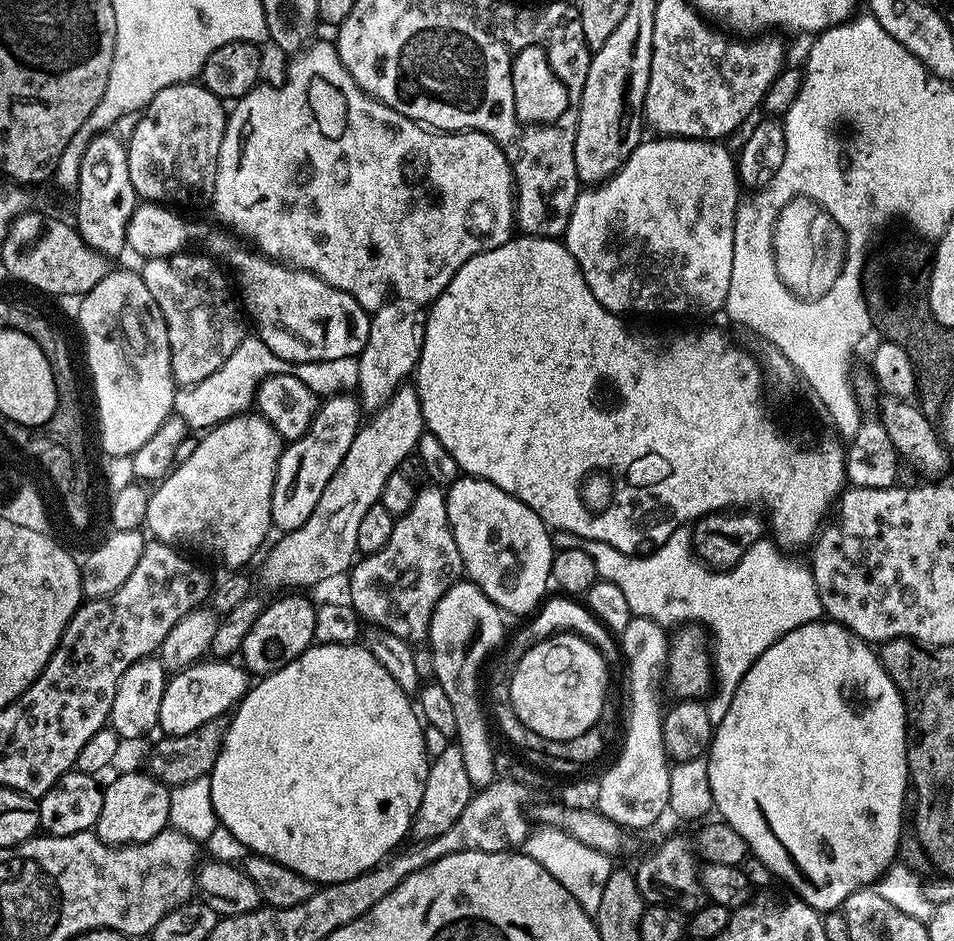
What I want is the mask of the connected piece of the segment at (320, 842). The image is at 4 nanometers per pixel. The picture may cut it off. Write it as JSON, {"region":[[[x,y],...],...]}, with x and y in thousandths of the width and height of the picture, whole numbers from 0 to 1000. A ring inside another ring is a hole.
{"region":[[[328,683],[316,697],[308,699],[308,704],[296,708],[296,712],[269,722],[242,758],[233,797],[218,825],[220,848],[223,850],[230,879],[239,883],[254,900],[260,901],[256,903],[289,914],[296,920],[317,929],[332,942],[363,937],[375,929],[387,927],[416,904],[425,896],[423,887],[427,889],[432,883],[432,871],[442,852],[442,840],[447,835],[451,811],[444,791],[444,776],[445,770],[434,751],[433,741],[426,739],[413,721],[409,721],[408,713],[400,708],[400,704],[392,699],[386,689],[376,683]]]}

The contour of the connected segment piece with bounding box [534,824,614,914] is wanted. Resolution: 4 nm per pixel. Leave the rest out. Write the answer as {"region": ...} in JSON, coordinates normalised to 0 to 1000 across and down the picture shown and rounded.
{"region":[[[566,876],[563,881],[563,884],[562,881],[560,884],[560,909],[564,920],[568,920],[568,925],[573,925],[575,929],[581,929],[581,933],[589,937],[589,942],[593,942],[597,950],[602,950],[602,959],[606,959],[610,967],[618,971],[625,970],[628,961],[631,960],[631,946],[635,942],[635,933],[639,933],[644,921],[643,911],[631,903],[614,899],[612,895],[602,891],[601,886],[595,886],[593,882],[581,877]]]}

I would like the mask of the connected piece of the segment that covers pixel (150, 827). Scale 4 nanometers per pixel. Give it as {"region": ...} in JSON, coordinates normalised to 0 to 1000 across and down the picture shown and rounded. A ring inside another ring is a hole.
{"region":[[[154,819],[130,820],[118,827],[109,837],[107,865],[103,865],[100,885],[104,893],[125,899],[127,897],[148,897],[157,895],[161,886],[177,879],[178,850],[180,837],[171,833]]]}

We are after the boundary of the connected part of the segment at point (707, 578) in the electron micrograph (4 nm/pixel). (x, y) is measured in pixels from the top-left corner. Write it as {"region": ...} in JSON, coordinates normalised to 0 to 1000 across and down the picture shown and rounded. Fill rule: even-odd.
{"region":[[[720,560],[706,563],[696,578],[678,589],[666,591],[644,584],[644,580],[635,576],[623,576],[596,565],[580,564],[579,581],[583,584],[605,582],[618,589],[626,613],[644,618],[644,623],[652,627],[664,655],[681,657],[697,665],[733,663],[744,673],[748,734],[740,747],[748,772],[761,763],[774,725],[778,725],[782,712],[790,708],[792,700],[828,670],[852,663],[864,655],[850,603],[825,595],[818,579],[805,572],[790,576],[775,597],[760,608],[743,604],[730,590],[725,566]]]}

